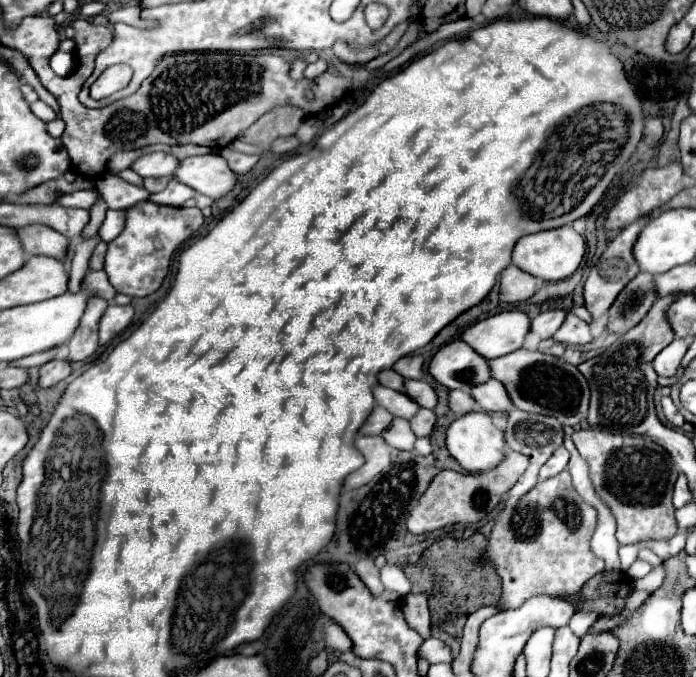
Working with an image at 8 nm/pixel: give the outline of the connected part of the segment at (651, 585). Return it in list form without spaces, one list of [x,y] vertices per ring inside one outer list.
[[[660,564],[646,578],[636,580],[634,586],[636,586],[636,590],[648,590],[648,592],[652,592],[652,590],[656,590],[664,582],[664,576],[666,576],[666,568],[664,568],[664,564]]]

